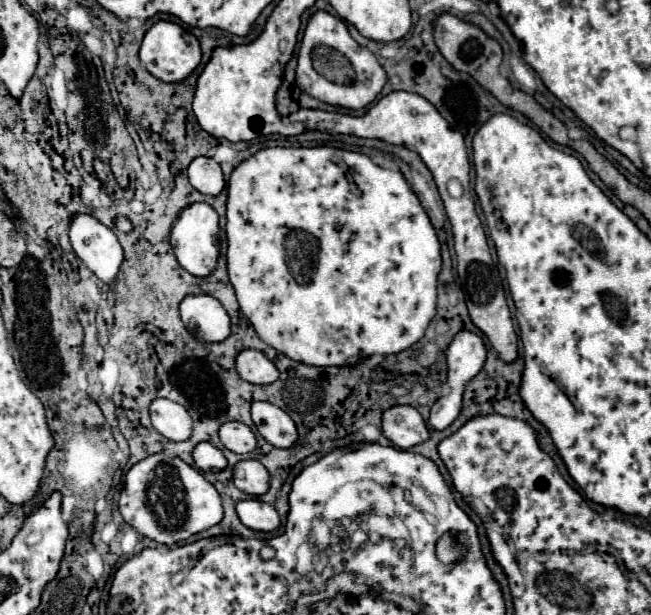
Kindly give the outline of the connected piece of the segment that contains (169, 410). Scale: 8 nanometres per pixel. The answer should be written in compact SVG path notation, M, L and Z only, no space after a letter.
M157 398L151 404L151 424L153 428L163 434L171 442L183 442L191 436L191 416L189 412L171 400Z

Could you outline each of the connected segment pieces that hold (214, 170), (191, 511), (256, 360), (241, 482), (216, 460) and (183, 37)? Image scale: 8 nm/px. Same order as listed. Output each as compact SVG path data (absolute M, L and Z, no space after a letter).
M199 156L191 162L189 180L195 190L209 196L217 196L225 188L221 166L213 158L205 158L205 156Z
M163 452L147 456L127 472L119 498L119 512L139 534L167 546L187 540L223 520L221 496L215 486L205 480L197 468L185 464L181 458L165 458Z
M243 350L237 356L237 372L251 384L273 384L279 378L275 364L259 350Z
M243 460L233 470L233 482L249 496L263 496L269 488L269 472L259 460Z
M209 442L197 444L193 450L193 458L195 466L203 472L221 472L227 468L227 458L223 456L223 452Z
M157 22L153 24L145 38L143 38L143 44L141 44L141 62L143 66L159 80L163 82L181 82L185 80L199 64L201 64L201 48L199 48L199 40L183 30L179 24L173 24L173 22Z

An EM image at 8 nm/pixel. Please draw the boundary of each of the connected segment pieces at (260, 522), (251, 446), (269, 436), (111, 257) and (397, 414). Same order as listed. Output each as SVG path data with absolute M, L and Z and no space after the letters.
M259 498L239 502L237 504L237 514L239 514L239 520L247 528L257 530L257 532L273 532L281 526L277 510L271 504L259 500Z
M241 422L223 424L219 430L219 438L231 452L237 452L237 454L247 454L257 448L257 438L253 430Z
M253 402L251 416L259 434L275 448L291 448L295 444L297 440L295 422L281 408L269 402Z
M77 214L69 230L71 246L83 264L105 284L113 286L123 264L123 248L117 236L97 218Z
M411 406L387 408L387 412L381 416L381 430L383 436L399 448L415 446L431 436L421 414Z

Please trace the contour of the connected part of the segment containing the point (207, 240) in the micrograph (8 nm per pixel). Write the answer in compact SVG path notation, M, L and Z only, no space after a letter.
M195 202L191 206L187 206L179 218L175 220L175 226L171 230L171 246L175 250L175 256L179 260L179 264L193 276L197 278L207 278L215 266L217 266L217 258L221 252L221 242L219 242L219 216L213 210L213 206L203 204L203 202Z

